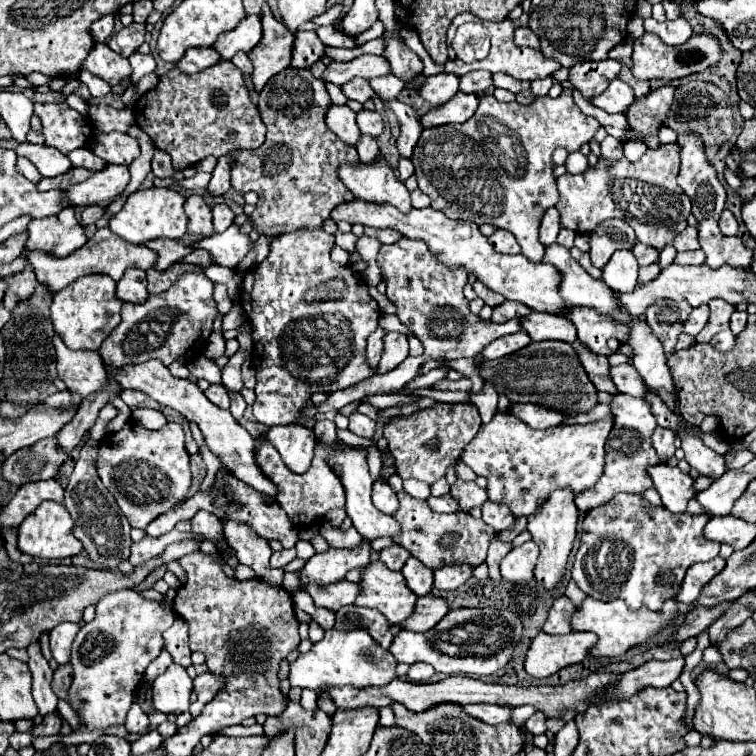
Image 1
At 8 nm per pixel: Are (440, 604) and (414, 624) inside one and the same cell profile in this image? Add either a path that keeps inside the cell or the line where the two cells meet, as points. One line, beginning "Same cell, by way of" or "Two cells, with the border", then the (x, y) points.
Same cell, by way of (427, 618)

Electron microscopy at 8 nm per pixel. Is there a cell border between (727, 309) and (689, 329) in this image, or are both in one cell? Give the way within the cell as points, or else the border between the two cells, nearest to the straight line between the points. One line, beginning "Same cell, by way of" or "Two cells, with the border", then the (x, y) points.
Two cells, with the border (696, 338), (698, 336), (698, 333), (702, 331), (702, 329), (706, 326), (706, 323), (708, 322), (710, 314), (709, 304)

